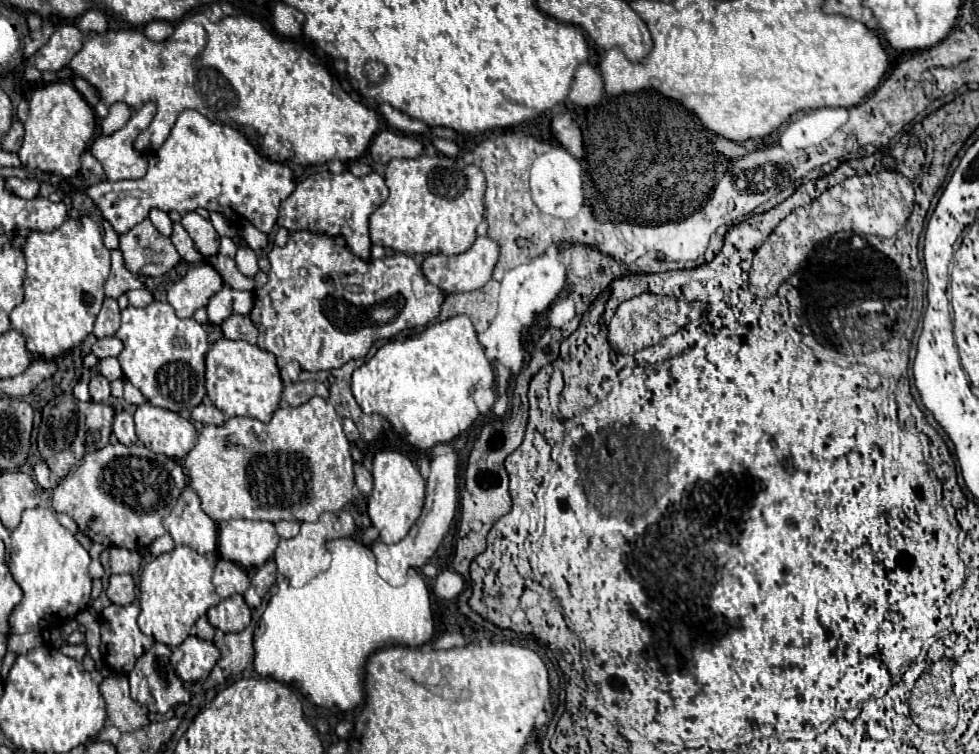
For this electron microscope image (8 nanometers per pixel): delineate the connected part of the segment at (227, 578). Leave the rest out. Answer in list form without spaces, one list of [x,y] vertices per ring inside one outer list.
[[[218,559],[212,583],[216,587],[216,593],[222,599],[226,599],[226,597],[230,597],[234,593],[244,593],[248,589],[248,585],[250,585],[250,579],[248,579],[244,567],[240,567],[238,563]]]

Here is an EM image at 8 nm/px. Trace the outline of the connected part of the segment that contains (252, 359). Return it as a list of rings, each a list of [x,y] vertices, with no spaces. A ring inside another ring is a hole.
[[[218,339],[206,355],[206,397],[226,417],[252,417],[262,423],[272,419],[280,403],[282,381],[276,367],[276,357],[246,341]]]

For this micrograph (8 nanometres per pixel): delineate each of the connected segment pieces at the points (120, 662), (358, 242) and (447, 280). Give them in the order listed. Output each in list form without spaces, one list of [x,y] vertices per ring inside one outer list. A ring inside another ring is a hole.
[[[136,603],[110,605],[100,613],[100,653],[114,673],[130,673],[138,657],[155,642],[153,637],[144,635],[138,629],[138,613],[140,607]]]
[[[322,171],[300,181],[294,193],[286,201],[282,201],[278,225],[286,227],[288,231],[308,229],[326,235],[342,235],[348,241],[354,255],[358,255],[360,259],[368,259],[370,257],[368,217],[378,209],[378,205],[386,201],[386,197],[388,187],[384,179],[374,171],[362,179],[354,177],[350,171],[342,171],[338,175]]]
[[[478,237],[476,243],[460,255],[450,257],[450,255],[438,253],[438,255],[426,257],[422,263],[422,271],[430,283],[440,287],[446,295],[452,295],[452,293],[476,291],[476,289],[484,287],[492,277],[492,269],[496,265],[496,261],[498,261],[498,243],[492,241],[490,237]]]

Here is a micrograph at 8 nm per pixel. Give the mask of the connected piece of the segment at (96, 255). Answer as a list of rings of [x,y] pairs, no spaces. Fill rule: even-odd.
[[[90,217],[66,219],[58,229],[50,233],[32,231],[24,243],[26,257],[26,279],[24,279],[24,301],[10,313],[12,329],[26,335],[26,347],[44,359],[56,359],[68,349],[80,345],[96,319],[96,309],[104,301],[104,281],[110,273],[110,251],[102,243],[100,227]]]

